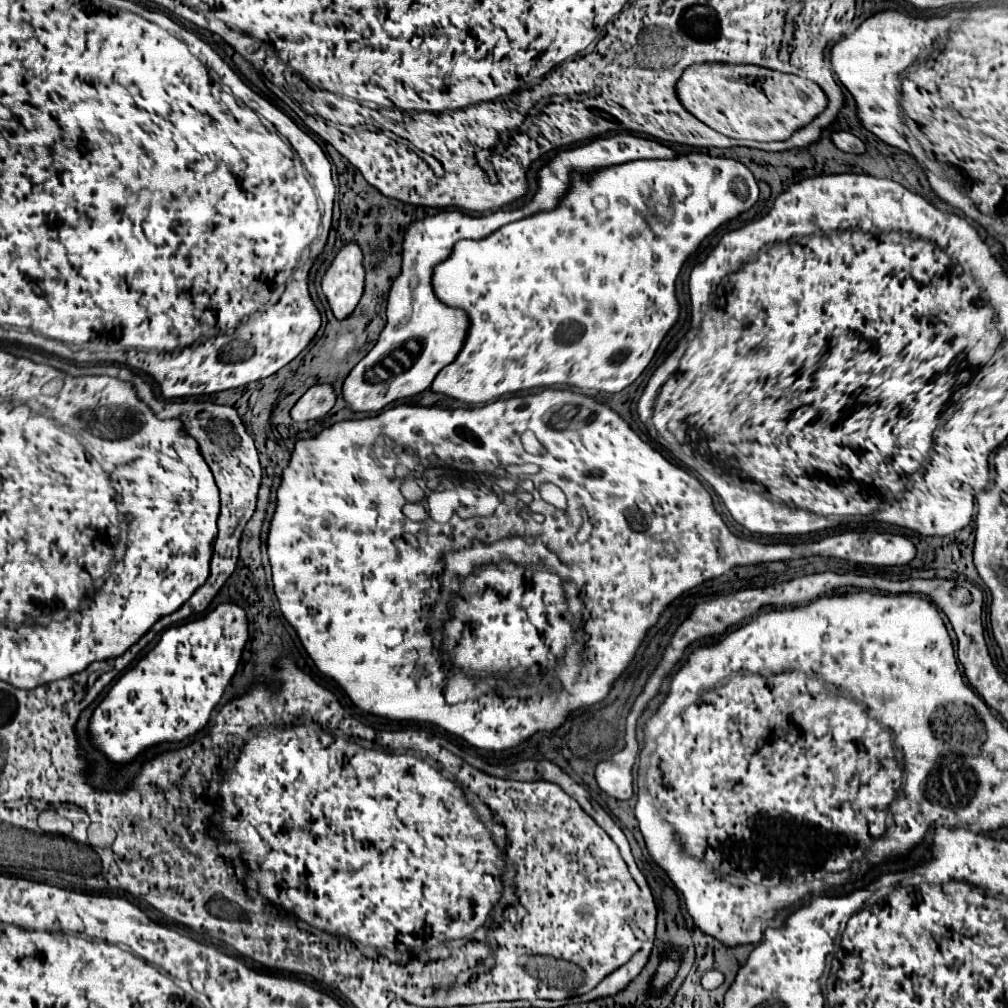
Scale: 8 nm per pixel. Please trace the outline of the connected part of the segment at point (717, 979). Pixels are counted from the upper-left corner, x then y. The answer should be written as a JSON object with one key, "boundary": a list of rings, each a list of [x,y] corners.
{"boundary":[[[712,971],[712,973],[706,973],[706,975],[702,977],[702,987],[710,991],[710,989],[716,989],[716,987],[720,987],[720,985],[722,985],[722,981],[724,981],[722,973],[718,973],[718,971]]]}

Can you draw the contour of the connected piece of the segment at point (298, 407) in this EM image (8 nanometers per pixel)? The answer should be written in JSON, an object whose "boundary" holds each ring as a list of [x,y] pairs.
{"boundary":[[[316,383],[312,385],[292,407],[292,419],[294,421],[308,421],[308,419],[320,419],[324,417],[336,401],[336,393],[330,383]]]}

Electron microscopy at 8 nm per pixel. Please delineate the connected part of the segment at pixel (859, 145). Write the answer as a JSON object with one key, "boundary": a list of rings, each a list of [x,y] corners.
{"boundary":[[[836,131],[832,135],[832,141],[838,149],[842,149],[846,153],[866,153],[866,145],[862,143],[862,139],[858,139],[856,135],[850,135],[846,131]]]}

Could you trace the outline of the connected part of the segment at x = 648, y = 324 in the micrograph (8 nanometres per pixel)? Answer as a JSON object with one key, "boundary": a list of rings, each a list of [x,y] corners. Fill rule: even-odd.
{"boundary":[[[688,153],[688,155],[678,155],[678,159],[671,160],[636,160],[632,163],[608,167],[590,177],[574,175],[572,187],[556,211],[546,211],[540,215],[532,215],[528,219],[508,223],[496,233],[492,233],[490,237],[480,239],[480,241],[468,241],[468,239],[458,241],[452,255],[440,265],[436,265],[434,275],[432,275],[432,285],[434,285],[436,297],[442,303],[450,307],[460,307],[468,313],[470,329],[468,329],[466,343],[462,351],[458,353],[458,357],[436,375],[432,383],[432,391],[460,399],[464,403],[476,403],[476,405],[484,405],[492,399],[512,395],[516,391],[530,389],[530,387],[570,385],[578,389],[596,389],[596,391],[606,391],[606,393],[622,391],[632,381],[620,381],[620,371],[644,371],[650,365],[660,341],[664,339],[664,335],[670,331],[670,327],[678,319],[680,305],[674,295],[674,281],[686,257],[694,253],[700,241],[706,235],[710,235],[718,225],[748,211],[756,201],[758,201],[758,183],[746,165],[742,165],[740,161],[728,159],[728,157]],[[646,289],[650,289],[650,305],[646,305]],[[568,299],[574,299],[574,305],[570,305],[570,329],[568,329]],[[554,329],[560,329],[560,333],[570,331],[570,335],[564,335],[564,339],[560,341],[556,339],[556,345],[554,345]]]}

